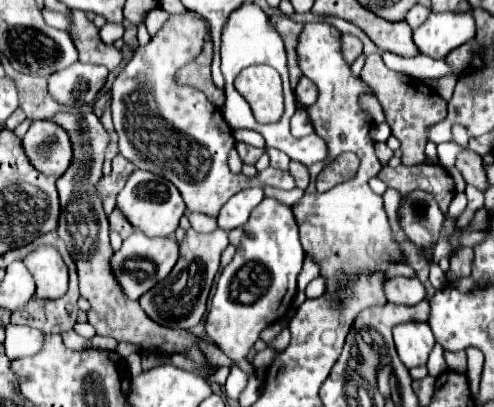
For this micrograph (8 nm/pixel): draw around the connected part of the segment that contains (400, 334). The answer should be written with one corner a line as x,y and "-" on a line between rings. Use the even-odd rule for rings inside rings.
418,321
400,323
392,329
392,333
394,333
398,357
408,369
426,365
428,355
436,343
434,335
426,323
418,323

